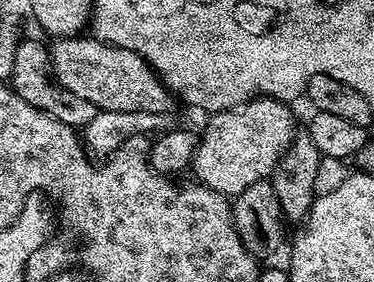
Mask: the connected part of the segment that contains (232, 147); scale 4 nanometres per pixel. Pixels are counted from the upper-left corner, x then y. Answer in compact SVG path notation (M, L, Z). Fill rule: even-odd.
M256 96L245 104L210 115L192 159L191 170L197 176L196 181L231 198L250 184L268 179L292 145L295 118L291 109L288 103L278 102L276 98Z

